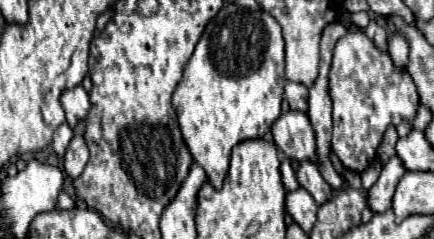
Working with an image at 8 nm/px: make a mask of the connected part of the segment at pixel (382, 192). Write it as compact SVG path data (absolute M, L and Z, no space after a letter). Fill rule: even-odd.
M391 157L383 165L383 171L381 171L377 183L367 191L367 207L373 213L385 213L391 207L395 185L397 185L399 177L403 177L403 173L405 173L405 169L403 169L403 163L399 161L399 157Z

